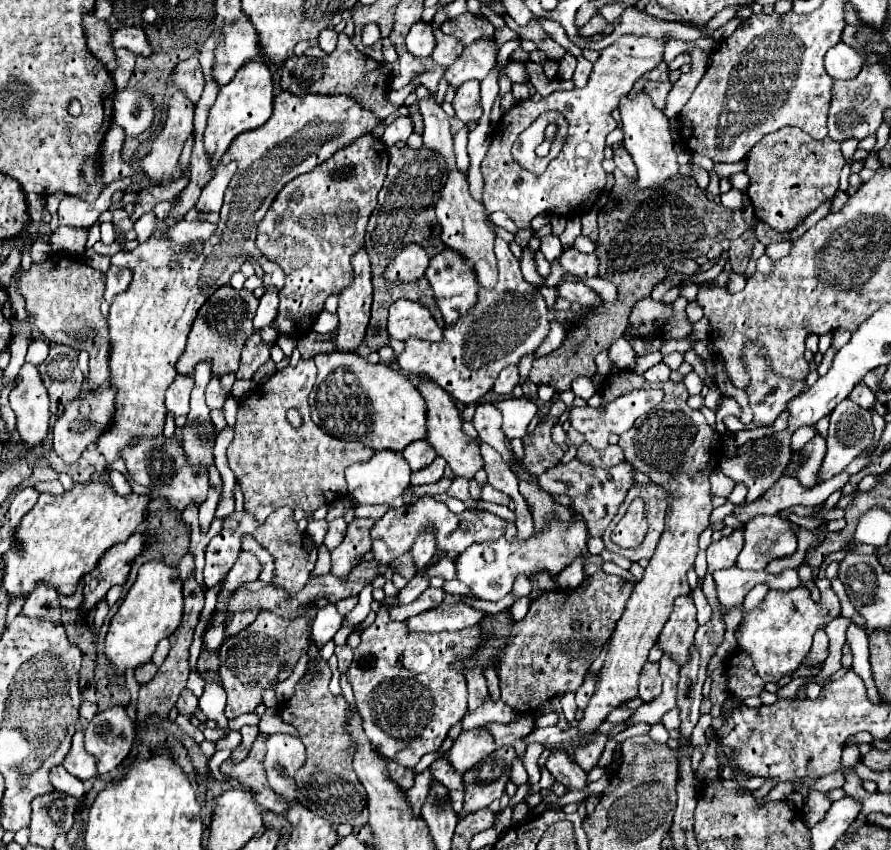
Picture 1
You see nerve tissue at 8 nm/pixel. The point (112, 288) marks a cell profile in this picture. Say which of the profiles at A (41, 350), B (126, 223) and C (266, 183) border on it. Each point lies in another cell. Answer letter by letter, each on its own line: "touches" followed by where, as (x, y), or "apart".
A: apart
B: apart
C: touches (130, 281)

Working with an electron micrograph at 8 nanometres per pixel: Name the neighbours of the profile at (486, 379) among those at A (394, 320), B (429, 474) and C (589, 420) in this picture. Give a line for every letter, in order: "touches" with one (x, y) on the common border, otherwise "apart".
A: touches (427, 340)
B: apart
C: apart

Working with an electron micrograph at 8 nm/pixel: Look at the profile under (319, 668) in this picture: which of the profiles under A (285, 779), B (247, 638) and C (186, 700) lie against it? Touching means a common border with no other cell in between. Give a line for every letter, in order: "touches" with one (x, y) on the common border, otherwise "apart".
A: touches (300, 767)
B: touches (308, 637)
C: apart

